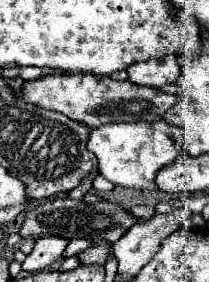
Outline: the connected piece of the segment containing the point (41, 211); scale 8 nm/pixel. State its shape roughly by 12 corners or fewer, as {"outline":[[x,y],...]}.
{"outline":[[47,199],[21,237],[115,243],[133,225],[111,201]]}

